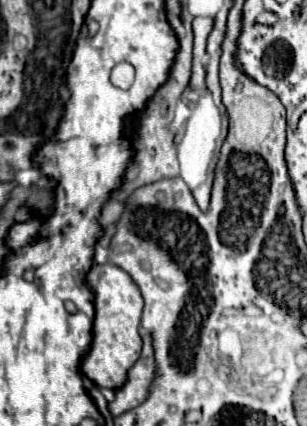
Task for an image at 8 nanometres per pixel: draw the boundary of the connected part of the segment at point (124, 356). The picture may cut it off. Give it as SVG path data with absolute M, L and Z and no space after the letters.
M113 263L93 265L85 275L85 285L93 293L95 303L95 319L93 319L93 341L87 355L81 359L81 371L95 385L117 389L123 385L127 377L127 369L137 361L141 353L141 337L139 337L139 321L143 311L143 299L133 287L133 281L125 271L121 271Z

